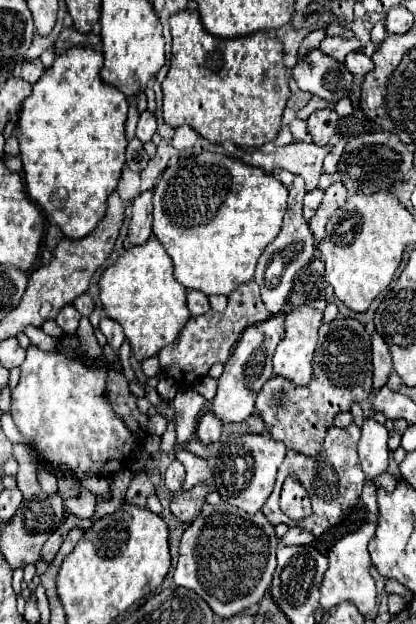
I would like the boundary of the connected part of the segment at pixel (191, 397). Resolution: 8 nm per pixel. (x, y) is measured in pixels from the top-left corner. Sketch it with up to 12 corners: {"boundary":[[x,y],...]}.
{"boundary":[[200,392],[174,398],[178,444],[188,442],[206,400]]}

